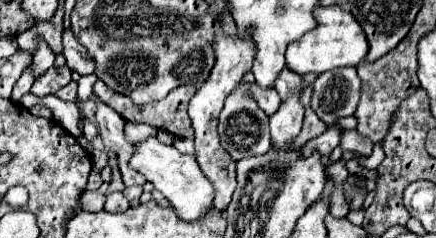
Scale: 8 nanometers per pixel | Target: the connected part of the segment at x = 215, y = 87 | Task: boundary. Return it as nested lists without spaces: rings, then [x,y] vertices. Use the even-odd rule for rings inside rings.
[[[217,19],[217,43],[215,43],[215,53],[217,53],[217,63],[205,81],[205,85],[195,93],[195,97],[189,101],[189,119],[191,127],[195,131],[195,157],[209,181],[215,185],[217,195],[215,195],[215,209],[225,211],[227,205],[231,203],[233,191],[235,191],[235,161],[221,149],[219,145],[219,135],[217,135],[217,117],[221,113],[221,105],[225,103],[225,97],[237,87],[237,83],[243,81],[245,73],[253,65],[253,43],[245,41],[241,37],[227,37],[223,35],[221,21]]]

